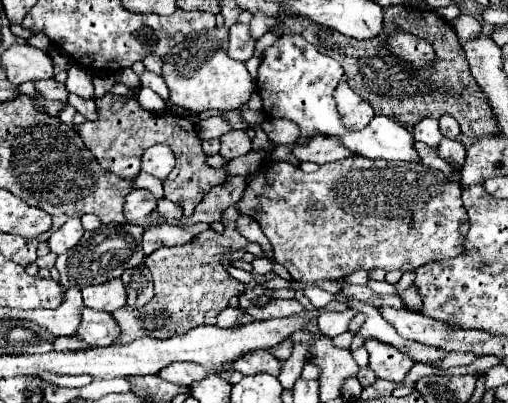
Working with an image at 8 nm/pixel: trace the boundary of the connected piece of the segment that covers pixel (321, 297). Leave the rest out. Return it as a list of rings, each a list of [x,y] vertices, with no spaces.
[[[305,285],[305,287],[301,287],[301,291],[311,301],[311,305],[317,307],[317,309],[325,309],[331,301],[335,301],[335,295],[333,293],[327,293],[325,289],[321,289],[317,285]]]

